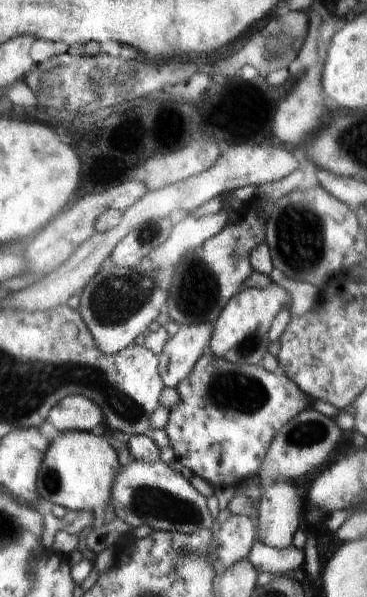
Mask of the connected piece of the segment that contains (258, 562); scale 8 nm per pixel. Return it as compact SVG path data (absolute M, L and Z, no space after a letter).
M258 537L255 539L247 557L258 572L282 575L298 570L304 564L303 549L298 549L292 545L288 549L279 550L267 546L259 539Z

